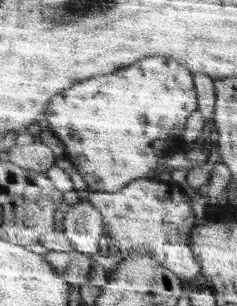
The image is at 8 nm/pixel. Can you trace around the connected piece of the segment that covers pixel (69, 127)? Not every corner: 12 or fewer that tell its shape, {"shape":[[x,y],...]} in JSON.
{"shape":[[156,55],[76,82],[45,117],[97,193],[156,178],[199,110]]}

